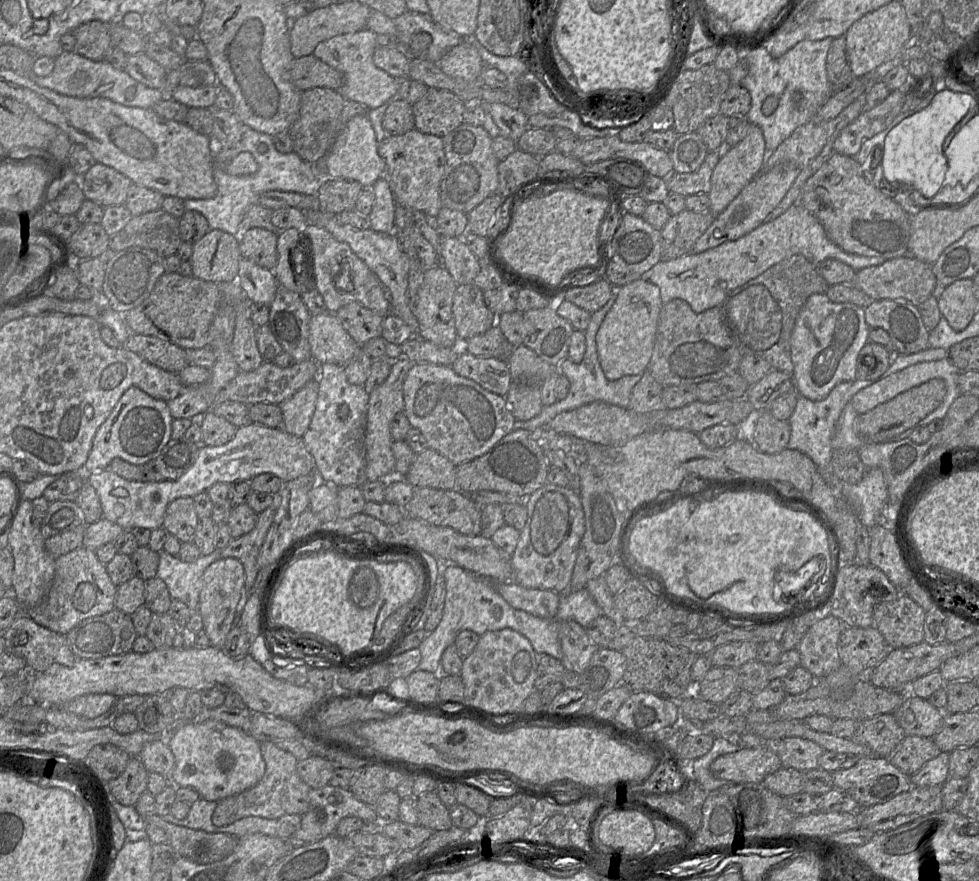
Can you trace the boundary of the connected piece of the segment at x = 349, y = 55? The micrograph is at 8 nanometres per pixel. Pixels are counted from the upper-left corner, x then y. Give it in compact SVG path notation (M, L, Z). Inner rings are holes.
M364 28L320 42L313 55L344 75L344 84L336 89L344 97L359 102L368 109L375 109L395 97L399 90L399 80L375 65L373 53L376 46L377 34Z

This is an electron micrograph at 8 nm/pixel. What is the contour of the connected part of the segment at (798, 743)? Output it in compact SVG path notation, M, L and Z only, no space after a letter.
M789 737L772 742L783 767L791 767L801 772L819 768L819 759L826 750L816 742Z

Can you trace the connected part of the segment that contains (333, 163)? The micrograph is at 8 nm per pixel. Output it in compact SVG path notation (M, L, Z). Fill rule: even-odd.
M367 114L352 117L336 138L326 155L328 176L337 179L353 179L364 187L371 187L385 175L386 163L378 152L378 141Z

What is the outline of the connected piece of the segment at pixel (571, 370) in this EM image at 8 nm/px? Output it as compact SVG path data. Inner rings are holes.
M612 286L612 296L610 300L601 309L591 313L589 325L584 331L586 338L586 351L583 360L580 363L575 363L569 359L569 357L566 357L557 366L561 375L566 376L570 382L570 389L566 397L562 400L558 400L550 406L543 406L541 412L528 421L517 421L515 429L524 428L533 434L541 434L543 430L548 429L549 422L559 413L574 410L594 401L603 401L620 407L628 407L631 392L634 386L641 380L642 375L628 375L623 376L618 380L609 380L601 368L596 344L597 332L606 314L614 304L619 288L620 287Z

